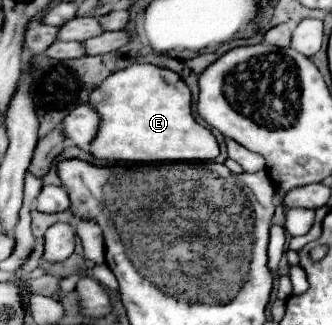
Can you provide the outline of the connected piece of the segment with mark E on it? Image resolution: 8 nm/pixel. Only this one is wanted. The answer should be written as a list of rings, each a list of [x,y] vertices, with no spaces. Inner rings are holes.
[[[134,64],[110,74],[90,96],[90,104],[102,114],[102,126],[90,150],[102,160],[126,162],[162,162],[162,160],[212,160],[220,154],[214,134],[200,126],[192,116],[192,92],[172,70],[154,64]]]

